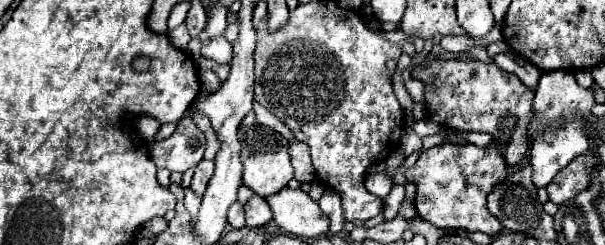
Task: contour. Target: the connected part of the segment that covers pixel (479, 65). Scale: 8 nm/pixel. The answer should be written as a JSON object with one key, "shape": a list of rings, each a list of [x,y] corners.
{"shape":[[[433,60],[427,68],[421,68],[415,78],[425,86],[425,106],[427,114],[433,122],[455,128],[455,130],[469,130],[469,132],[487,132],[497,134],[499,118],[503,114],[513,114],[519,118],[517,130],[511,136],[511,142],[503,150],[503,158],[509,166],[521,164],[527,156],[529,142],[527,142],[527,126],[529,116],[533,116],[533,90],[529,90],[515,74],[509,74],[497,64],[483,64],[483,62],[465,62],[465,60]]]}

